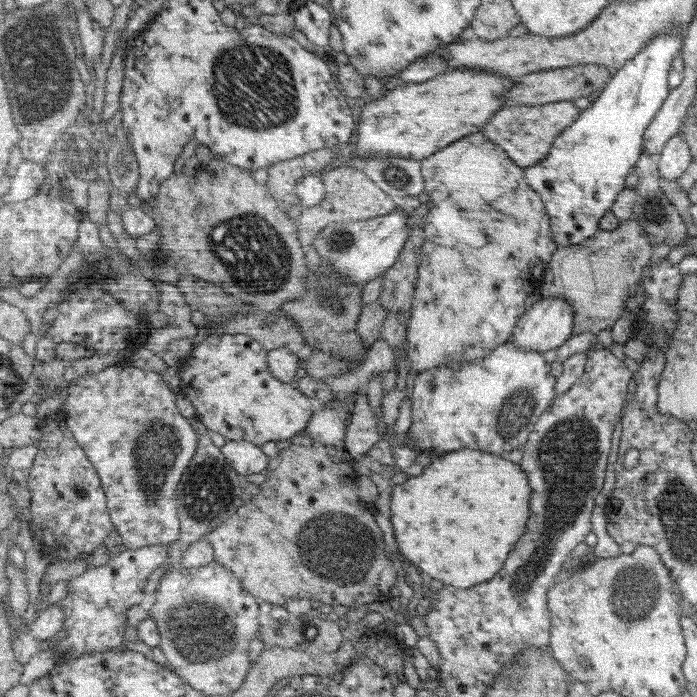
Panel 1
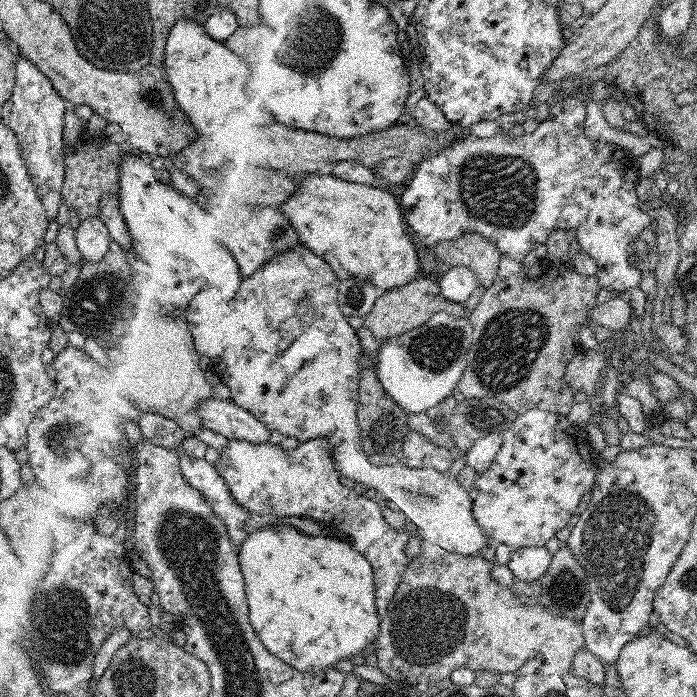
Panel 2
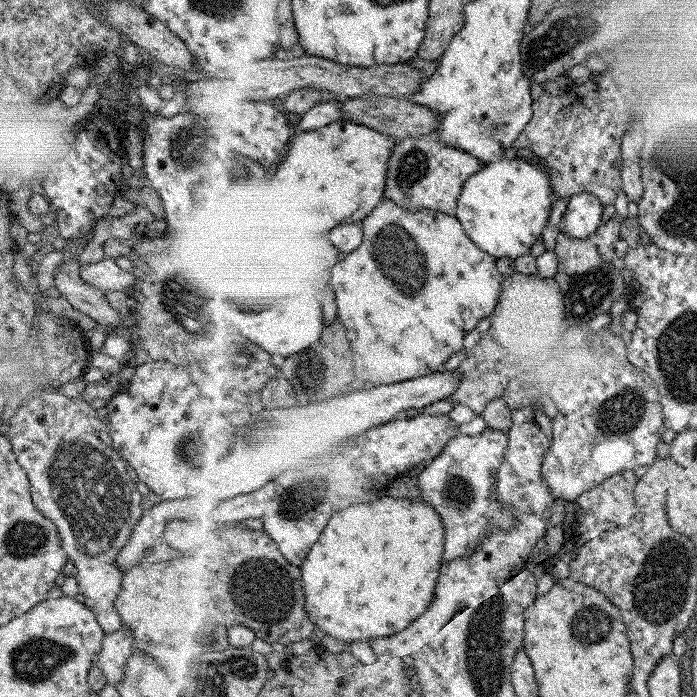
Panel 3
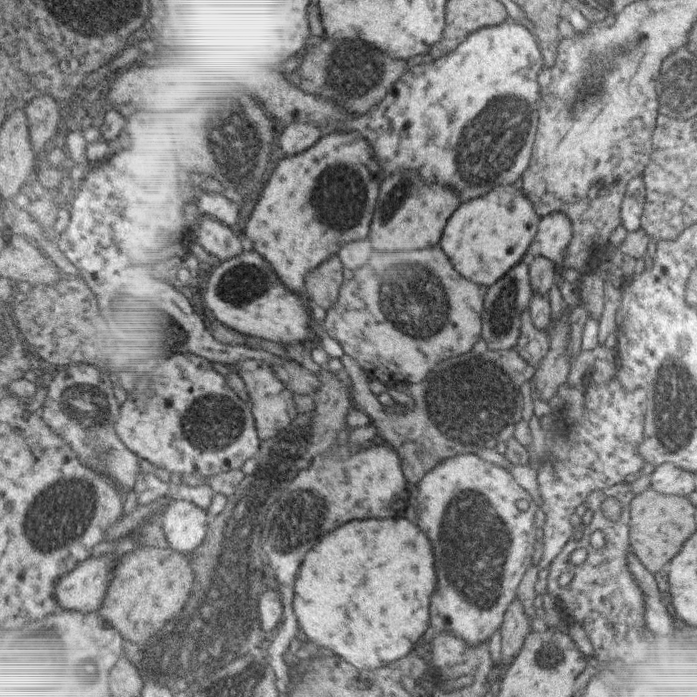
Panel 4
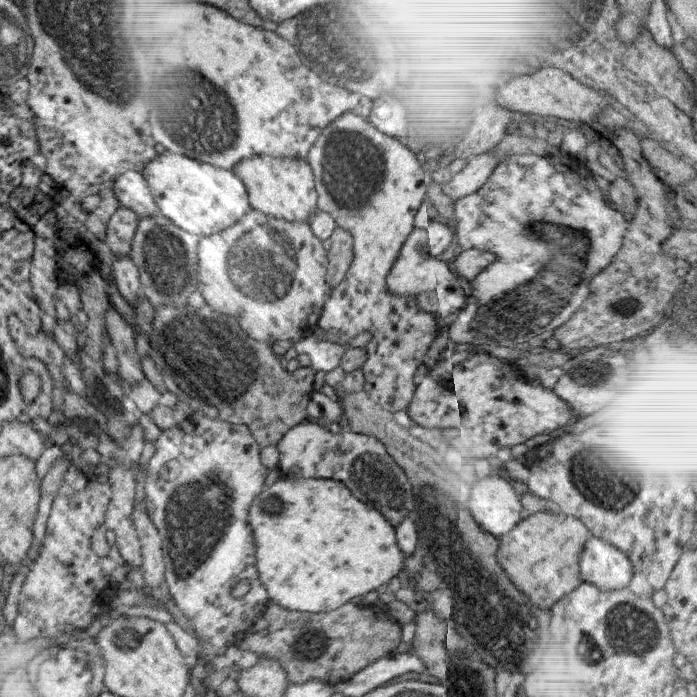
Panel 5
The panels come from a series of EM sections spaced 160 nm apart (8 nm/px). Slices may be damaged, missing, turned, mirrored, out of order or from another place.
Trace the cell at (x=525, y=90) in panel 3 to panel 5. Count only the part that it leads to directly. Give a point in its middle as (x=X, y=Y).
(x=221, y=89)

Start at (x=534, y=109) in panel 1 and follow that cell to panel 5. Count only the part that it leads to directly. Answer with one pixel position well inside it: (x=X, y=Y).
(x=286, y=188)

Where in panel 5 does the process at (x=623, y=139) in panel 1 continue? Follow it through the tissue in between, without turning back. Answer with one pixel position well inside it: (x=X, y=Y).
(x=195, y=197)

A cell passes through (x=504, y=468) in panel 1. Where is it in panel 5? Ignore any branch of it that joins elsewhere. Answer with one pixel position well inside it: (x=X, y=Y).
(x=319, y=548)

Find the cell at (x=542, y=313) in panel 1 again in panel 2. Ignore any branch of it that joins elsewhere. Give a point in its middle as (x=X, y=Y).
(x=224, y=418)

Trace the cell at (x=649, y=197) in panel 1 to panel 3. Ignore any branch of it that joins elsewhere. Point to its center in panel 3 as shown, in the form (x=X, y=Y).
(x=592, y=284)

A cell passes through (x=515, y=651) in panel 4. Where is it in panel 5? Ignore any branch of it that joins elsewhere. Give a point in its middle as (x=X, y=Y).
(x=151, y=565)

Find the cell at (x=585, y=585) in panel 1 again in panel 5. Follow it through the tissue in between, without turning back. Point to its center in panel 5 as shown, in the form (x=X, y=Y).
(x=140, y=662)

